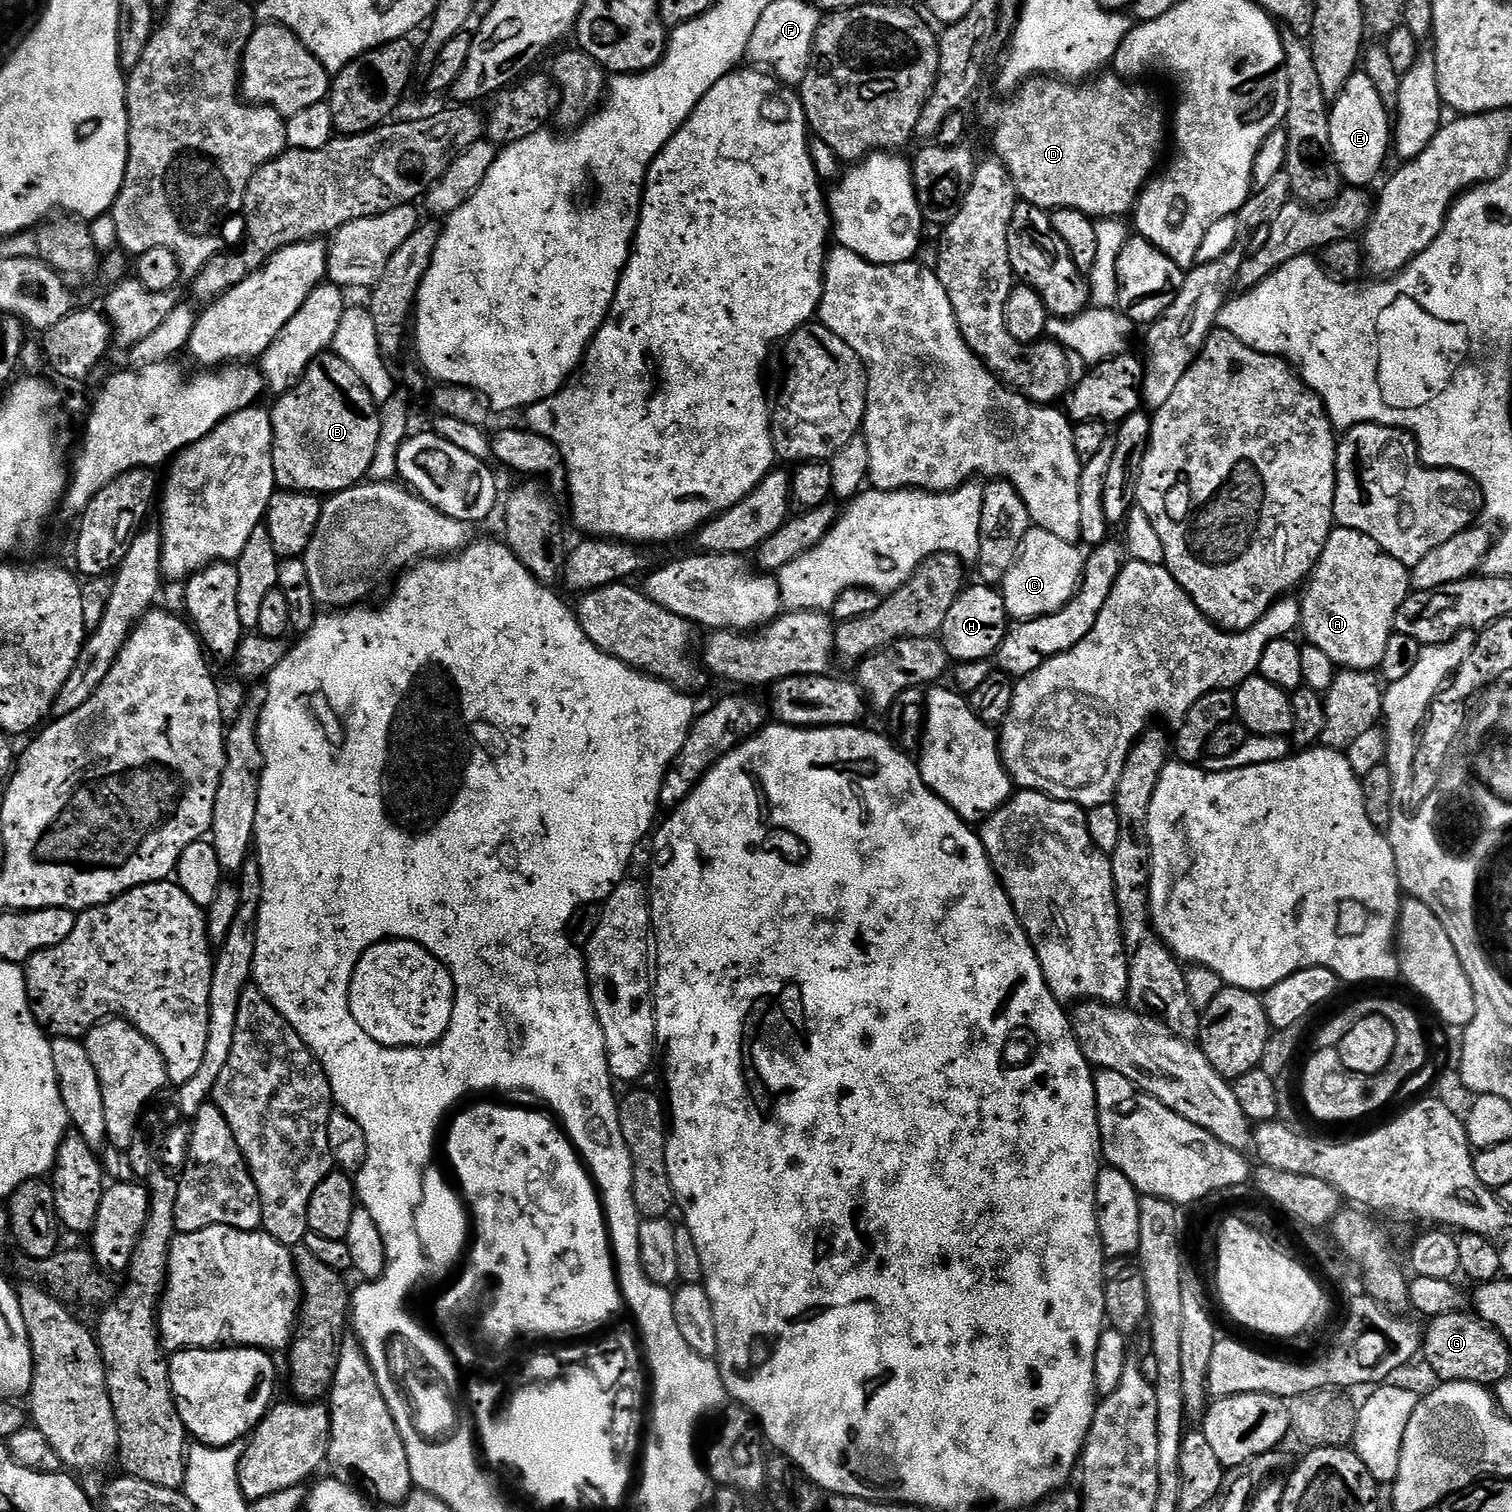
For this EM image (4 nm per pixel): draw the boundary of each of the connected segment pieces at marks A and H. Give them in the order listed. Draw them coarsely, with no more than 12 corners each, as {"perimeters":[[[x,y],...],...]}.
{"perimeters":[[[1333,527],[1299,631],[1341,669],[1379,669],[1410,569]],[[969,583],[938,639],[949,661],[995,657],[1010,627],[1003,591]]]}

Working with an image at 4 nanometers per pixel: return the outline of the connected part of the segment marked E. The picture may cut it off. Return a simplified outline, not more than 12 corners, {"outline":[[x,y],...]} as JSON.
{"outline":[[1357,70],[1330,108],[1341,181],[1368,186],[1394,124]]}

